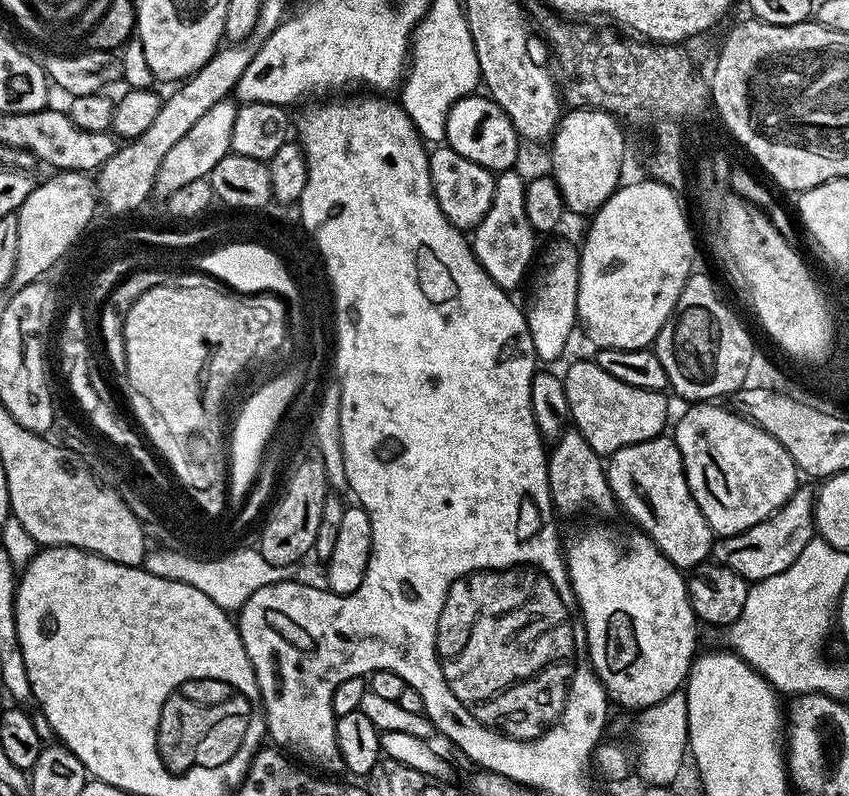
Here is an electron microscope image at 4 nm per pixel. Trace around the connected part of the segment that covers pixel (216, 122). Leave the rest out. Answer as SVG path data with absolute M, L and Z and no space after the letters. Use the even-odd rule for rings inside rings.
M231 99L218 102L190 126L190 130L182 137L182 142L177 142L171 148L170 154L162 158L162 166L158 166L158 178L156 179L155 195L166 198L174 194L174 190L179 190L181 186L186 186L189 182L202 180L208 177L222 162L222 158L232 151L230 146L230 134L234 130L234 118L236 117L237 105Z

